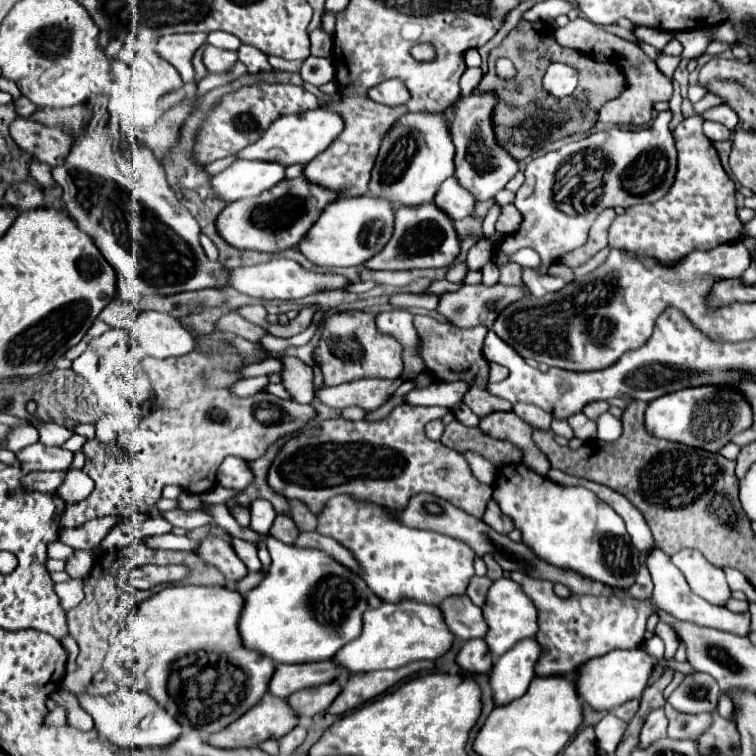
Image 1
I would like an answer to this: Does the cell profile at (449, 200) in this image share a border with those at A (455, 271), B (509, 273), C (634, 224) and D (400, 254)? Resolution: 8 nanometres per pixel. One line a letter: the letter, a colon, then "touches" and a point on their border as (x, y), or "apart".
A: apart
B: apart
C: apart
D: touches (444, 211)

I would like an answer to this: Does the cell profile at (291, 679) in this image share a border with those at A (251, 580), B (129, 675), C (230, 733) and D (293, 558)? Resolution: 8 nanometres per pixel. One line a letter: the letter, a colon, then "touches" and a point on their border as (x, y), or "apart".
A: apart
B: touches (271, 677)
C: touches (277, 696)
D: touches (304, 662)

